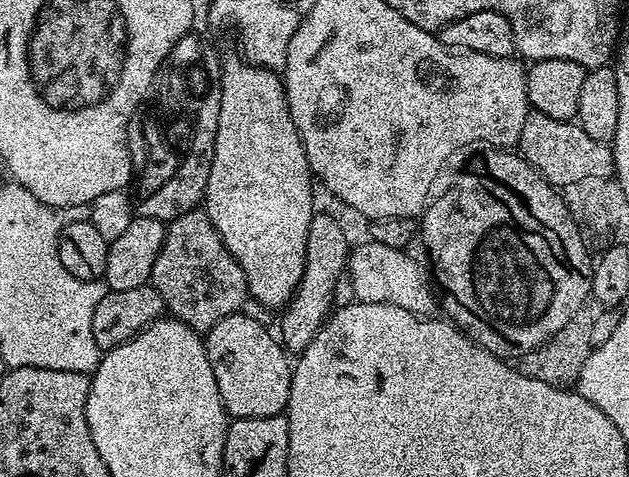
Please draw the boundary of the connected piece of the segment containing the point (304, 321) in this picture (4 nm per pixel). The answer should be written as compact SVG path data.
M313 213L310 232L306 232L306 264L300 287L281 313L284 315L280 318L278 338L285 351L296 356L303 354L310 340L314 340L314 336L328 321L334 309L332 301L336 298L336 285L339 284L340 277L343 279L346 274L349 253L350 245L334 216Z

